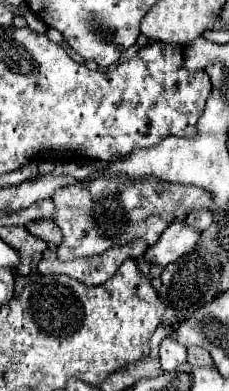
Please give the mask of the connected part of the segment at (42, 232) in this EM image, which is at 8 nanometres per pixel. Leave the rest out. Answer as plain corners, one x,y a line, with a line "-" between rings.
38,220
38,222
30,222
30,226
26,226
34,236
50,242
50,244
60,244
62,242
62,232
60,228
52,222
52,220

